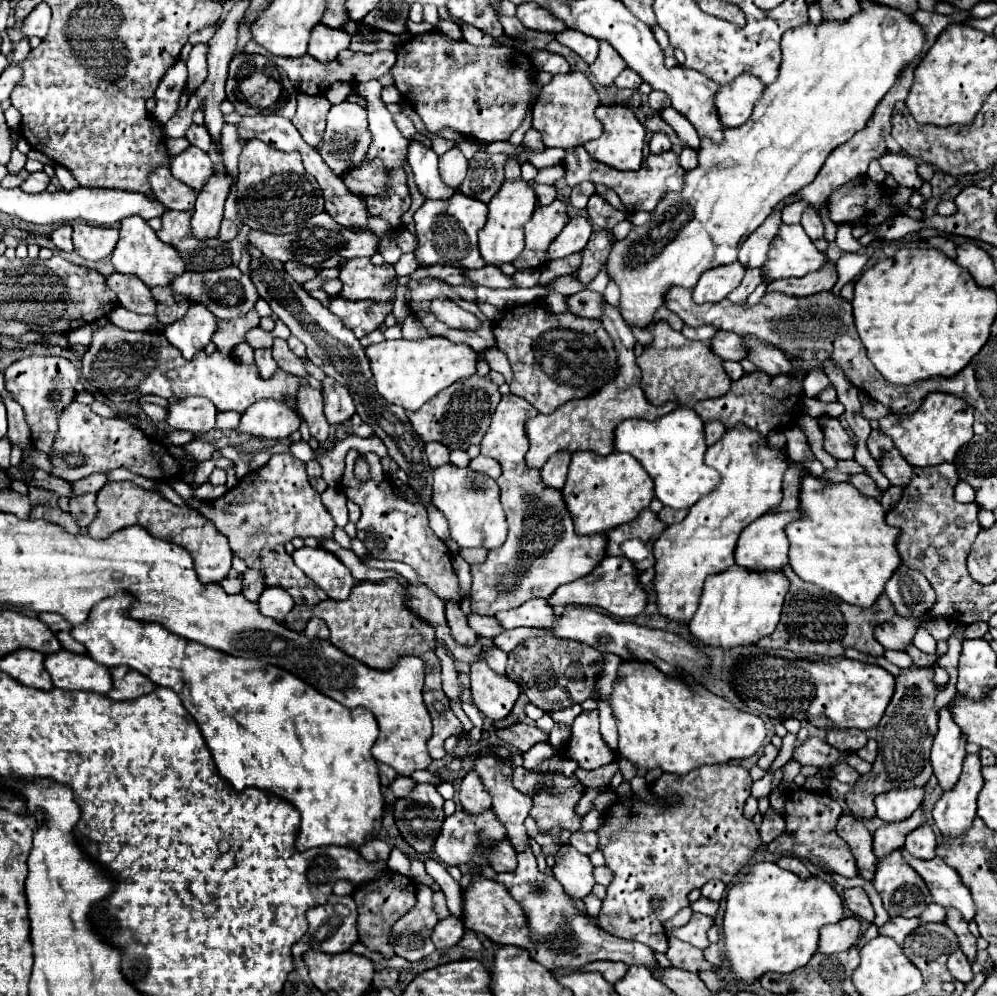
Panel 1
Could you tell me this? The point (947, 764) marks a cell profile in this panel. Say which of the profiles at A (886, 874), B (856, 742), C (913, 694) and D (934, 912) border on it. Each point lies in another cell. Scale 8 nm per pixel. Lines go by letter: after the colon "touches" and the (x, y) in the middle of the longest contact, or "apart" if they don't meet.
A: apart
B: apart
C: touches (932, 744)
D: apart

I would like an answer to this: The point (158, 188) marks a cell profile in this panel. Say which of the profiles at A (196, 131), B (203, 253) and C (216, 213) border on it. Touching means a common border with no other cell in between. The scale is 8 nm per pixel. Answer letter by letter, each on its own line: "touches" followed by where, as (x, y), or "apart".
A: apart
B: touches (179, 210)
C: touches (194, 202)

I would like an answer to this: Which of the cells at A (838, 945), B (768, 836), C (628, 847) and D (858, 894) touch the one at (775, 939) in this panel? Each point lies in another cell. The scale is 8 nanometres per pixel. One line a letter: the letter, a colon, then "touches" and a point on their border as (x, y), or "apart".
A: touches (823, 927)
B: apart
C: touches (741, 871)
D: touches (843, 902)

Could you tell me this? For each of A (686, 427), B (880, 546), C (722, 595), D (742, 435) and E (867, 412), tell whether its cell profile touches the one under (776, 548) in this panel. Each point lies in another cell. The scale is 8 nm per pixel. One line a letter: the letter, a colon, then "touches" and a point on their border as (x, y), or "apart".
A: apart
B: touches (787, 535)
C: touches (756, 570)
D: touches (742, 531)
E: apart

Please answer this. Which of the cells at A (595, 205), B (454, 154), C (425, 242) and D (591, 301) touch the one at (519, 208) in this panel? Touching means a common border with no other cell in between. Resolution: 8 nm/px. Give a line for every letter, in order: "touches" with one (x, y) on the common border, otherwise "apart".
A: apart
B: apart
C: touches (477, 237)
D: apart

